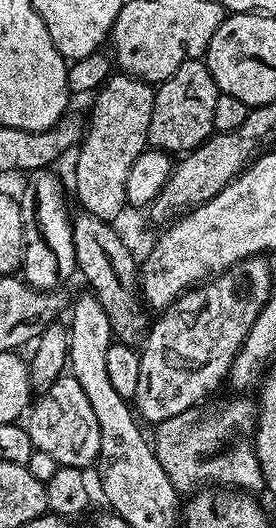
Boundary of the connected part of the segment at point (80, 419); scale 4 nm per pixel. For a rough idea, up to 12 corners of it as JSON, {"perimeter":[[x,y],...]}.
{"perimeter":[[72,374],[34,400],[25,428],[58,466],[98,460],[99,423]]}

